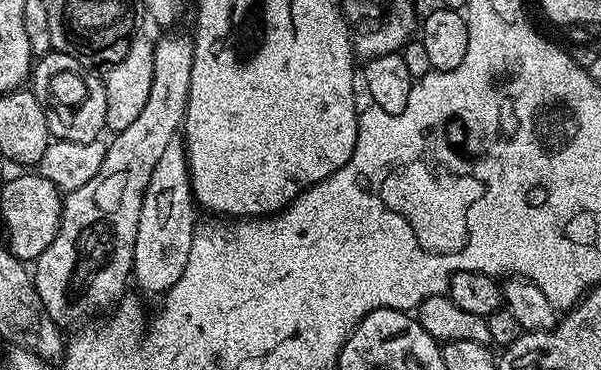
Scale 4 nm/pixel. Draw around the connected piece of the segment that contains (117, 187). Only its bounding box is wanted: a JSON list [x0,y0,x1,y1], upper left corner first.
[33,31,194,326]

